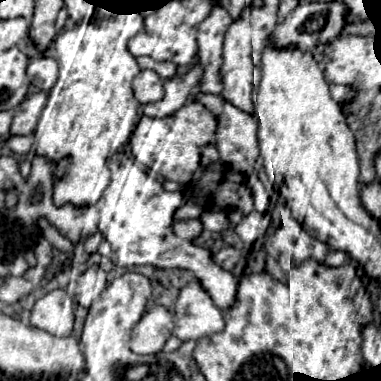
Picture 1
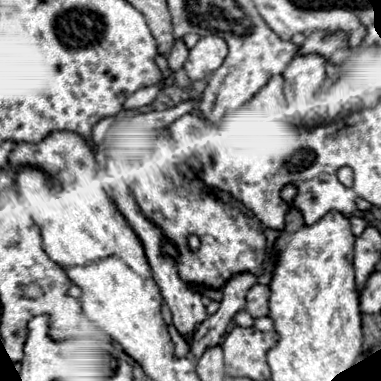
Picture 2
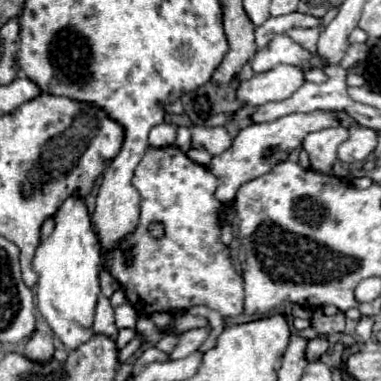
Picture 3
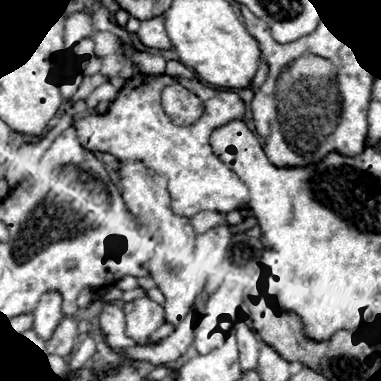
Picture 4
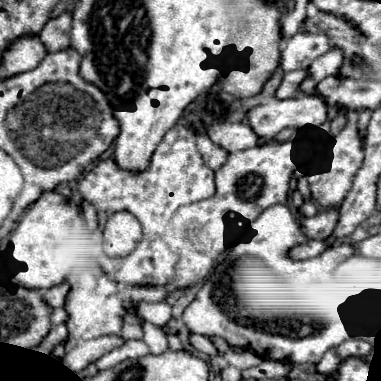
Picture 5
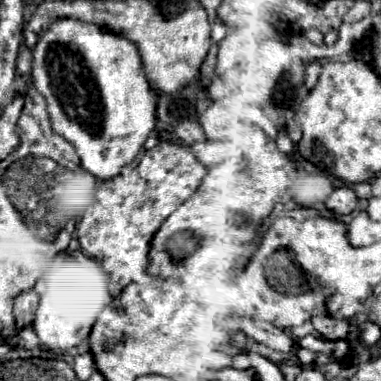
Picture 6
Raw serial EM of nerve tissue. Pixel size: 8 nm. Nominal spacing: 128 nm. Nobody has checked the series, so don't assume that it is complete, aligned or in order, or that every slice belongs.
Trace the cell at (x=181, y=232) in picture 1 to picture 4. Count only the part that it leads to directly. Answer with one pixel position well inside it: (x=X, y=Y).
(x=209, y=248)

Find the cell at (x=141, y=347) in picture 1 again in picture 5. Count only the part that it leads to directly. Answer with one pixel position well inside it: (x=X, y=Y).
(x=266, y=121)

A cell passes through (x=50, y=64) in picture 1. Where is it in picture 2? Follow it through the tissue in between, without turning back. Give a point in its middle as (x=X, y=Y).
(x=377, y=293)

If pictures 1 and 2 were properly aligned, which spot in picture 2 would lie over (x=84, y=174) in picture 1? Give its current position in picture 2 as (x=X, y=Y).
(x=298, y=196)

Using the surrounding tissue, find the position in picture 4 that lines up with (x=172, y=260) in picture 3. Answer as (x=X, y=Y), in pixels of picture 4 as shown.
(x=147, y=127)

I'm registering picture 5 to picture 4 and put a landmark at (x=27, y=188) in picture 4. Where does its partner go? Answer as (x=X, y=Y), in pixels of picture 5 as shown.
(x=266, y=343)

